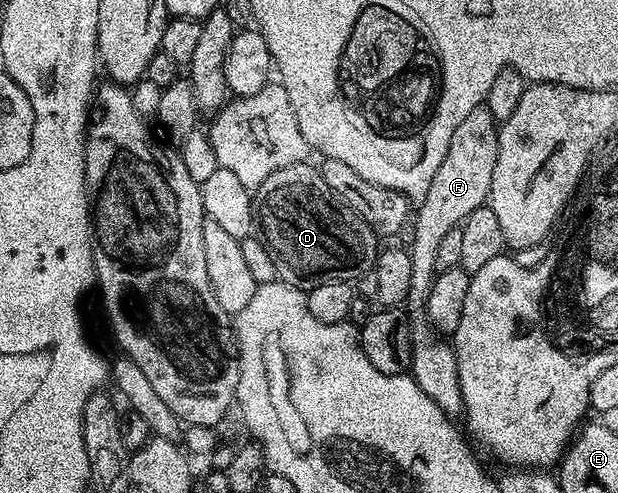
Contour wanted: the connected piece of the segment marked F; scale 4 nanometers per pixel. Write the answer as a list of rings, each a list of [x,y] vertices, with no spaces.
[[[482,104],[477,106],[463,121],[459,124],[459,128],[455,128],[455,132],[451,136],[451,144],[447,148],[447,156],[443,156],[443,164],[439,164],[439,172],[435,172],[435,180],[431,180],[431,184],[427,188],[424,198],[420,199],[418,208],[415,210],[415,217],[411,222],[411,230],[413,226],[413,246],[408,247],[409,255],[411,256],[411,288],[407,299],[407,310],[410,323],[413,327],[413,364],[411,367],[411,376],[419,384],[419,388],[423,388],[423,392],[427,392],[427,396],[431,396],[431,400],[435,400],[435,404],[439,404],[439,408],[443,408],[443,412],[450,416],[457,416],[464,411],[463,392],[459,388],[459,368],[457,367],[457,357],[453,351],[452,345],[435,329],[432,322],[429,320],[427,307],[429,304],[429,296],[433,293],[433,280],[437,277],[439,269],[437,265],[437,253],[439,252],[439,244],[443,244],[443,236],[447,236],[447,232],[458,229],[459,224],[464,223],[465,219],[471,216],[471,212],[475,212],[475,208],[486,205],[489,197],[489,189],[491,188],[491,172],[495,172],[495,160],[497,159],[497,132],[499,129],[498,119],[493,119],[493,114],[488,110],[488,105]]]

